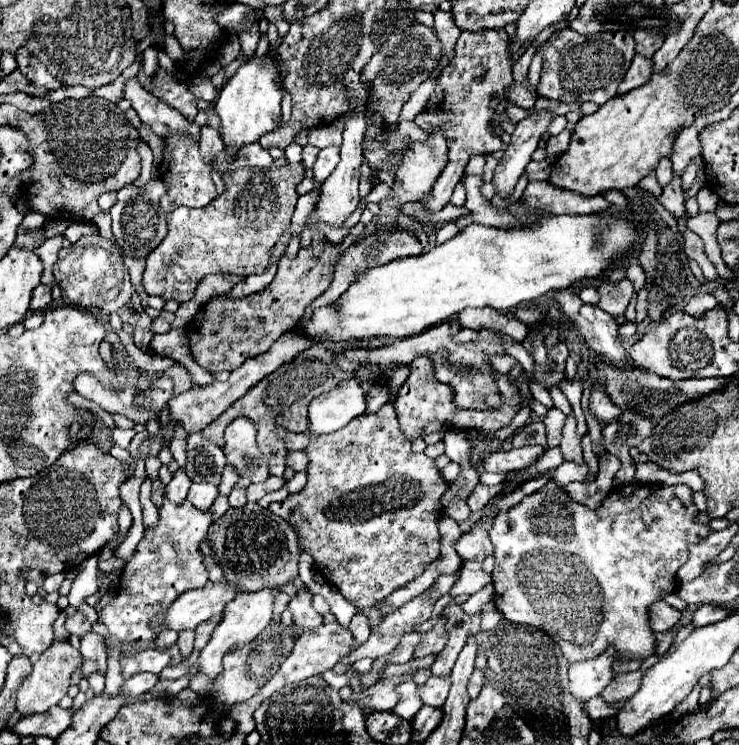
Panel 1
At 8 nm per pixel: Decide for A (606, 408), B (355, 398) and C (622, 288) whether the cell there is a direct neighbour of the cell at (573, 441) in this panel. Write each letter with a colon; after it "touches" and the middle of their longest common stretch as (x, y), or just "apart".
A: apart
B: apart
C: apart

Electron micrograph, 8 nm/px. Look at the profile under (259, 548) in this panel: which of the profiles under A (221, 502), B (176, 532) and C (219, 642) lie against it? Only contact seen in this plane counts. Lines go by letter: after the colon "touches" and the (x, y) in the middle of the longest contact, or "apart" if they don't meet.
A: touches (221, 514)
B: touches (207, 530)
C: touches (263, 588)

